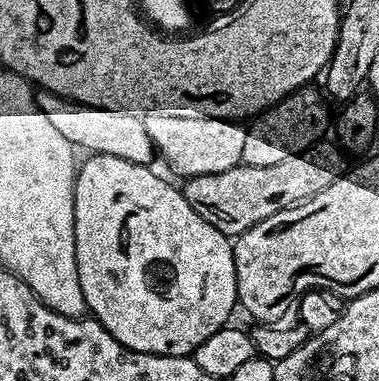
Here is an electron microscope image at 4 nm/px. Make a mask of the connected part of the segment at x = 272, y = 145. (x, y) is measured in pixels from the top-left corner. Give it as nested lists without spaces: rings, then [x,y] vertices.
[[[314,87],[299,88],[295,92],[277,102],[266,112],[254,117],[246,125],[245,146],[241,150],[244,164],[249,166],[277,166],[281,158],[291,156],[295,152],[306,152],[312,144],[318,144],[329,132],[329,125],[333,120],[330,112],[323,104],[315,104],[319,96]]]

